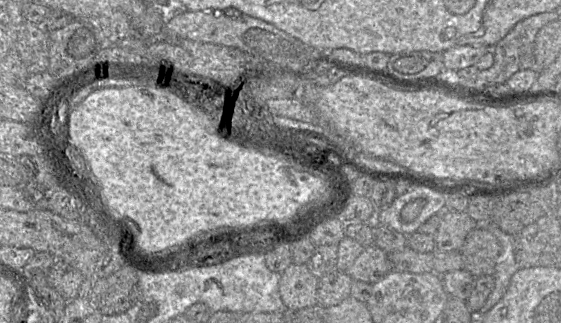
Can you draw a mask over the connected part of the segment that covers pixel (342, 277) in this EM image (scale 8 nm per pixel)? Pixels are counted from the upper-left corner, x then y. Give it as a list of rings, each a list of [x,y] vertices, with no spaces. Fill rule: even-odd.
[[[335,269],[319,280],[318,303],[323,307],[335,306],[351,296],[353,279],[347,272]]]

